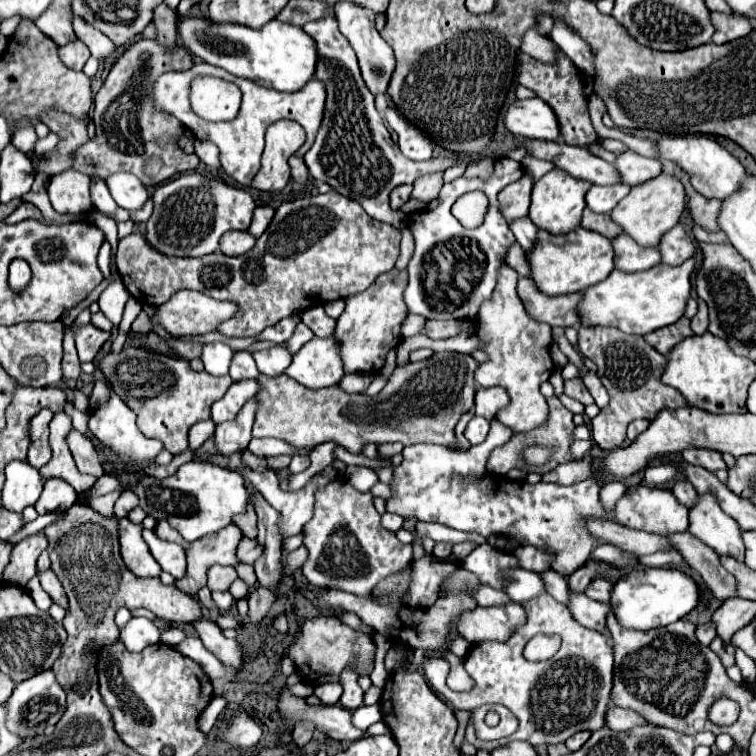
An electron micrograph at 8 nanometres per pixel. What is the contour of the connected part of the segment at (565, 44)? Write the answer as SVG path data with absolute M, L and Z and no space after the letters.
M554 18L554 28L550 38L576 64L578 70L582 70L586 76L594 74L594 60L588 42L584 42L568 24L564 24L562 18Z

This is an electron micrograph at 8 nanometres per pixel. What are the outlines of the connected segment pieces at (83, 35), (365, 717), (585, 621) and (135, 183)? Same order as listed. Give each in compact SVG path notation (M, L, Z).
M72 16L72 28L76 32L76 36L90 48L92 56L96 56L98 60L104 60L106 56L110 56L114 52L114 44L108 36L104 36L102 32L98 32L92 24L88 24L86 20L80 20L80 16Z
M380 704L374 706L360 706L354 716L352 716L352 724L356 724L356 728L368 728L374 722L382 720L382 710Z
M570 592L570 612L572 616L586 628L590 630L596 630L600 634L608 634L608 628L606 628L606 612L600 610L598 606L606 606L606 604L600 604L584 594L572 594Z
M116 174L116 176L110 176L106 180L110 192L112 192L112 198L114 202L128 210L128 212L136 212L144 206L144 202L148 200L148 192L144 188L144 184L140 184L140 180L136 180L136 176L132 174Z

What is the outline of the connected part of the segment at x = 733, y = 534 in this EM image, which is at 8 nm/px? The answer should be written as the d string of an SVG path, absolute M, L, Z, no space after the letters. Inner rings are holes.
M700 494L690 510L688 532L700 536L704 544L716 550L716 554L728 554L738 562L744 562L744 544L740 538L740 528L734 518L730 518L718 504L716 496Z

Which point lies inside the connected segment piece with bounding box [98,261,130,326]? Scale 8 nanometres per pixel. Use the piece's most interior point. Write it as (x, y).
(112, 301)

